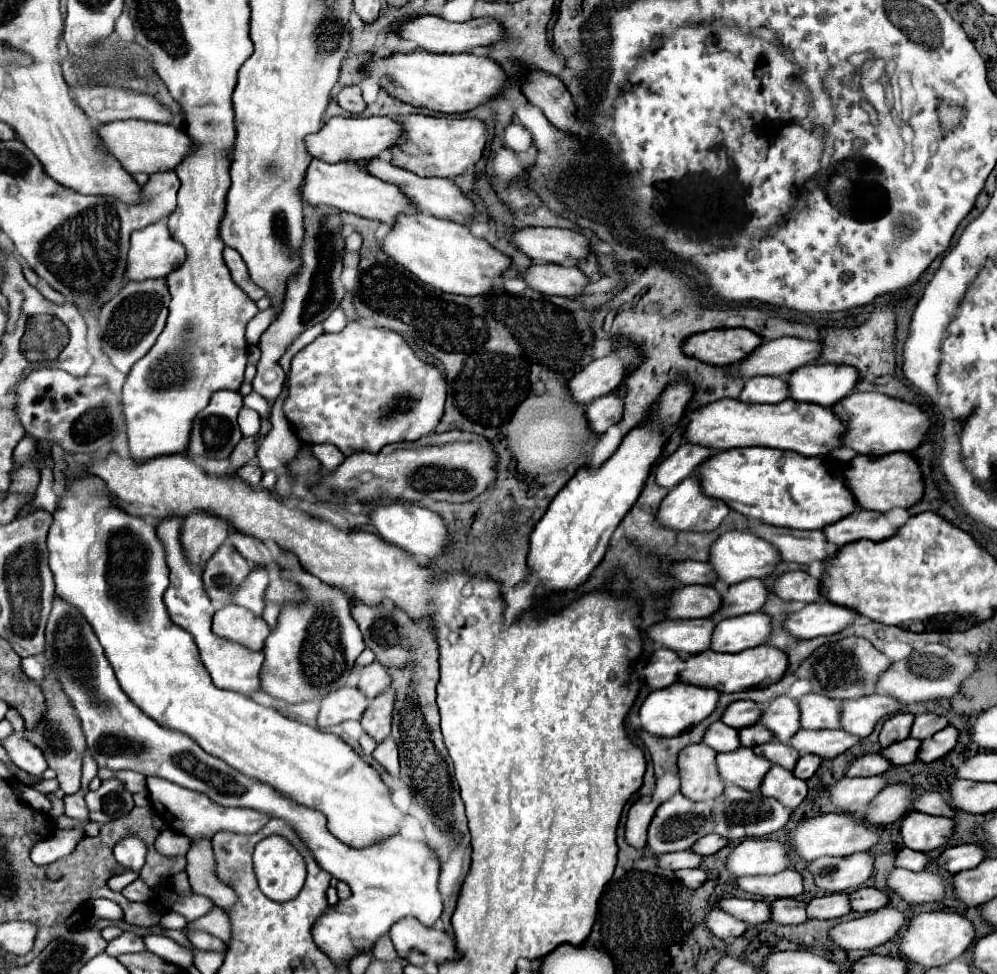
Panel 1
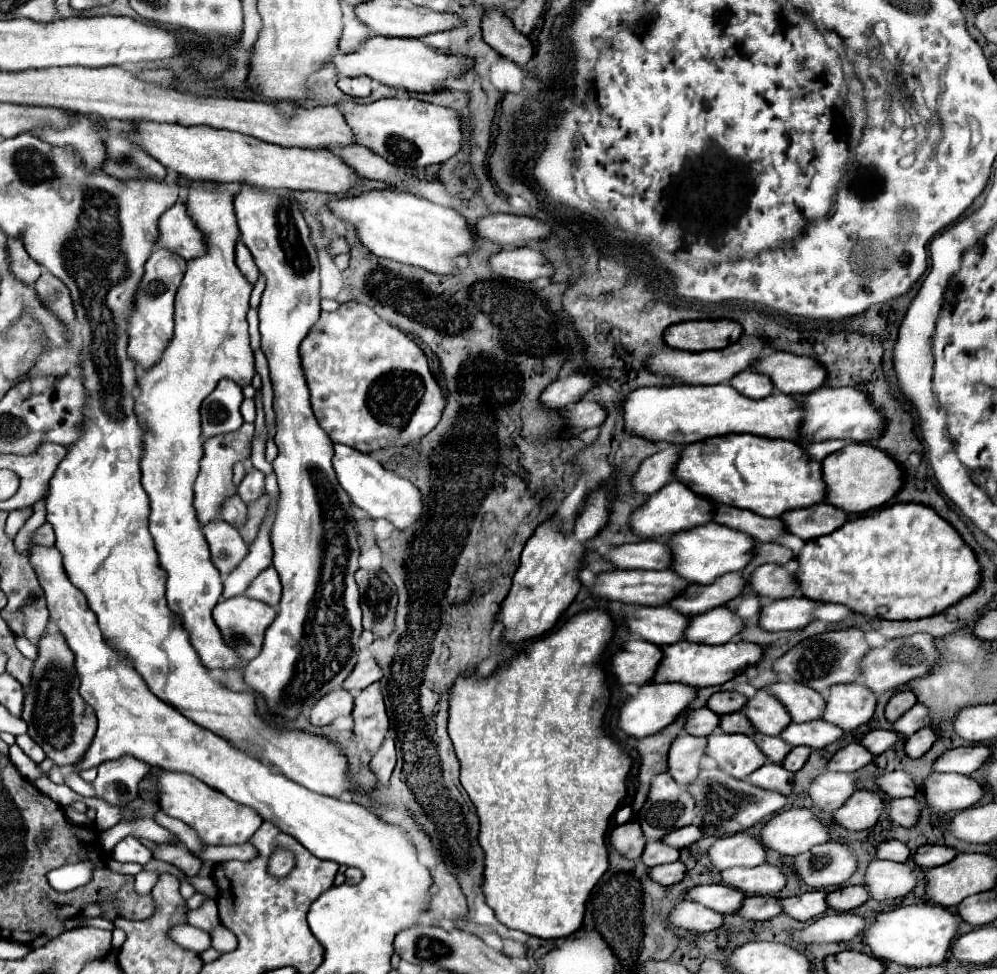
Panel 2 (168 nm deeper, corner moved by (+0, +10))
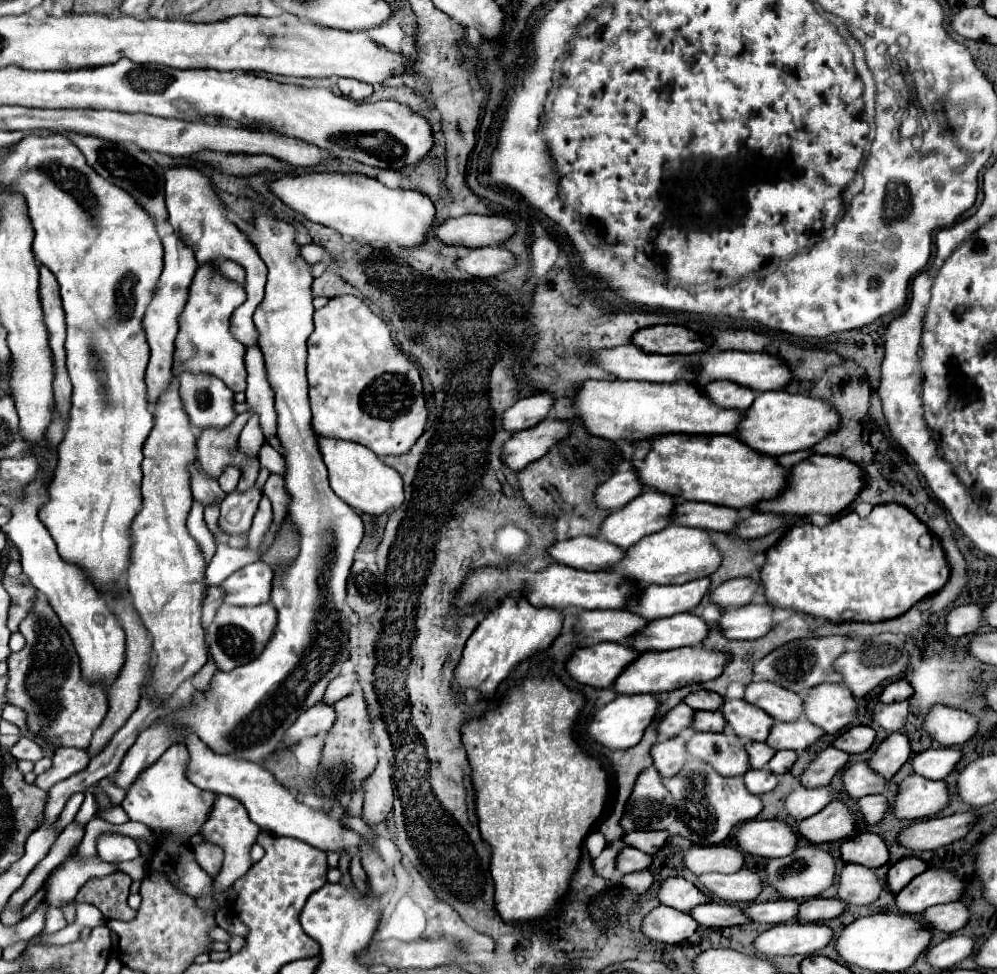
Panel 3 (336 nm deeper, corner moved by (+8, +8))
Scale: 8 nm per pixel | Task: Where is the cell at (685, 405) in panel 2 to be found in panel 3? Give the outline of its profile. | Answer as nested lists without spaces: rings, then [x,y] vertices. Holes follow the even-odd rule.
[[[587,381],[579,387],[575,407],[585,429],[595,435],[617,441],[645,441],[657,435],[727,435],[741,425],[739,409],[715,405],[695,383],[647,383],[647,381]]]

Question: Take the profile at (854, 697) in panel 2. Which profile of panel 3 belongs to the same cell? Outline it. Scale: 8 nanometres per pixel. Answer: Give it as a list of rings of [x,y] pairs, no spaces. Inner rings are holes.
[[[823,683],[809,691],[805,715],[825,733],[837,735],[857,719],[857,701],[843,683]]]

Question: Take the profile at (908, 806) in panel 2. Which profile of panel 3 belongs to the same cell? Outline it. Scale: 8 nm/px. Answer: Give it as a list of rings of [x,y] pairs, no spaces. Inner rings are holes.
[[[871,795],[871,797],[861,797],[859,799],[859,807],[861,807],[861,813],[865,815],[865,821],[867,823],[879,823],[887,811],[889,811],[889,803],[887,803],[887,797],[885,795]]]

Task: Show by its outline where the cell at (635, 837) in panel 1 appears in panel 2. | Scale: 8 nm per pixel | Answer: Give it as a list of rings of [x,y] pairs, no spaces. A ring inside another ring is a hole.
[[[629,821],[629,823],[619,825],[619,827],[615,827],[611,831],[609,843],[623,857],[627,857],[627,859],[639,859],[639,855],[643,853],[643,847],[645,847],[645,837],[643,837],[641,827],[637,823]]]

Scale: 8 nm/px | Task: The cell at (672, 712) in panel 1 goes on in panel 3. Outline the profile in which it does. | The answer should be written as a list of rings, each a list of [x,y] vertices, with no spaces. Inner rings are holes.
[[[645,693],[645,695],[619,695],[617,699],[613,699],[609,705],[605,705],[593,717],[593,723],[589,725],[589,733],[591,733],[591,737],[595,741],[599,741],[601,745],[605,745],[609,749],[633,747],[635,743],[639,743],[639,739],[643,737],[645,729],[655,719],[657,709],[659,709],[659,697],[653,695],[653,693]]]

